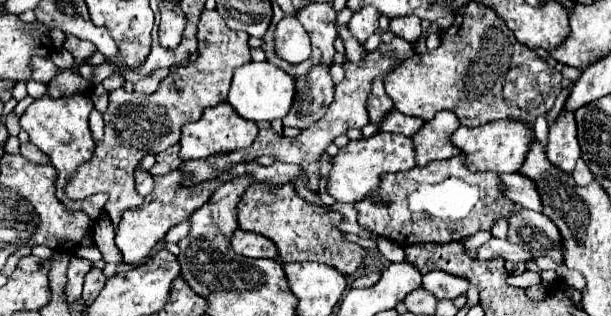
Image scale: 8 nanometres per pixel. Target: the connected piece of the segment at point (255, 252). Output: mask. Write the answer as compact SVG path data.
M235 230L231 246L237 254L247 258L277 258L277 246L261 234Z

